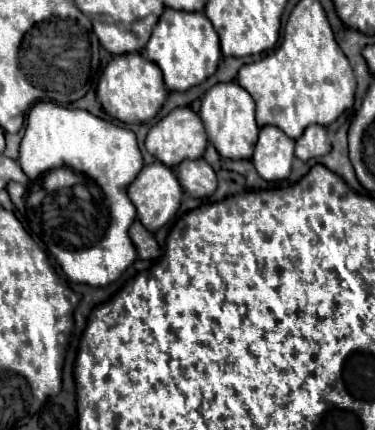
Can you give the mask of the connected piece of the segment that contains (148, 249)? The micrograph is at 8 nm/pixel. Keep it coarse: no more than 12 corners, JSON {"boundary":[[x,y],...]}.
{"boundary":[[138,221],[130,239],[138,258],[156,261],[162,252],[154,235]]}

